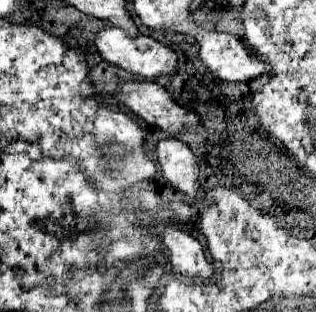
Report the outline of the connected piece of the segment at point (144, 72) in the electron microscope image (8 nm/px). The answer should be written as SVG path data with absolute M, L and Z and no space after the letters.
M106 25L104 29L96 31L94 43L96 43L96 49L104 61L118 65L118 67L122 67L134 75L138 73L144 79L152 79L156 75L164 75L164 73L170 73L176 69L176 53L172 49L168 49L166 45L162 45L162 43L158 43L146 35L130 37L130 35L126 35L126 31L122 31L116 25Z

